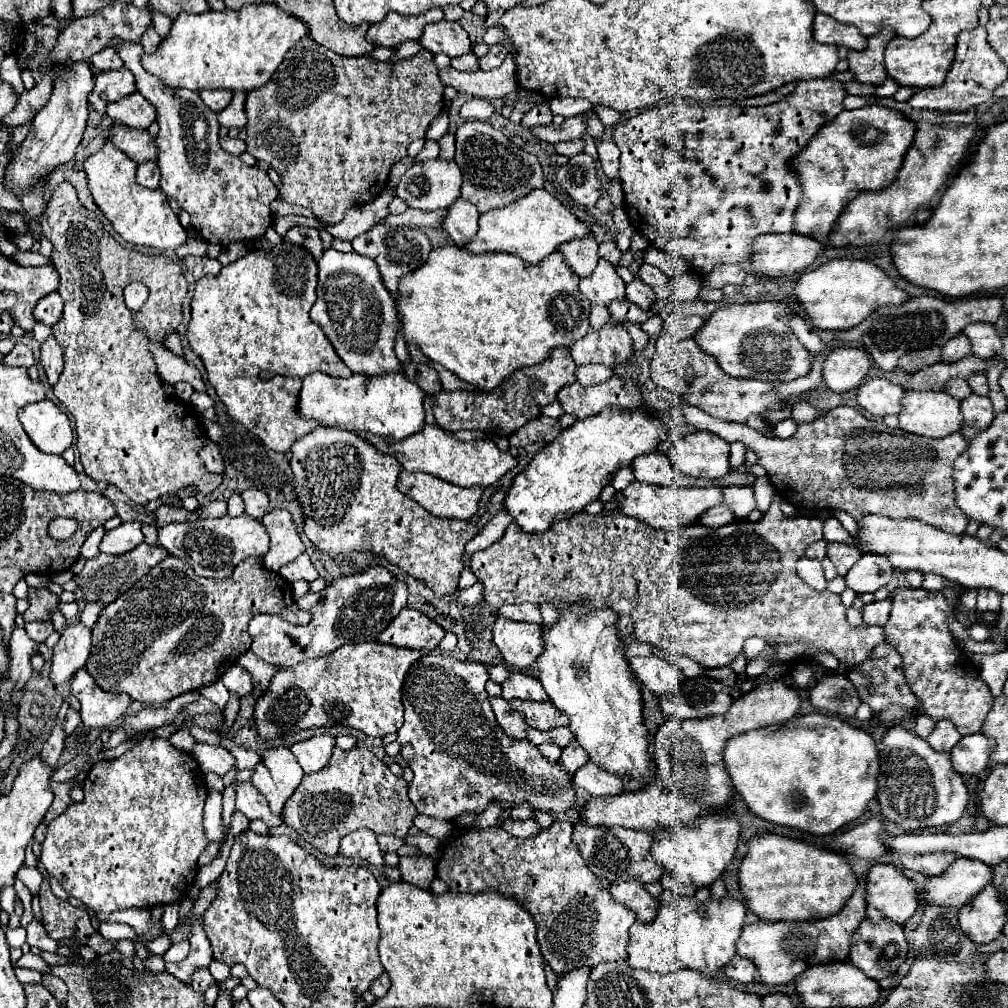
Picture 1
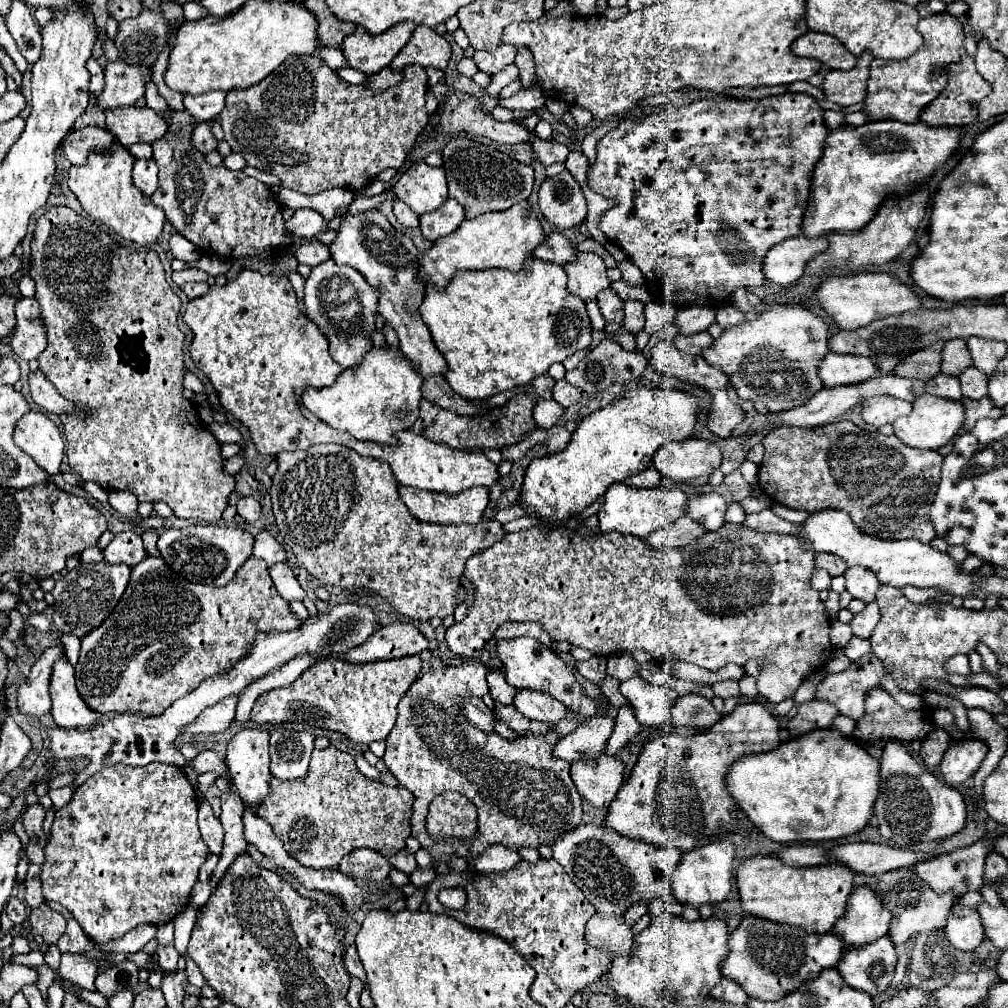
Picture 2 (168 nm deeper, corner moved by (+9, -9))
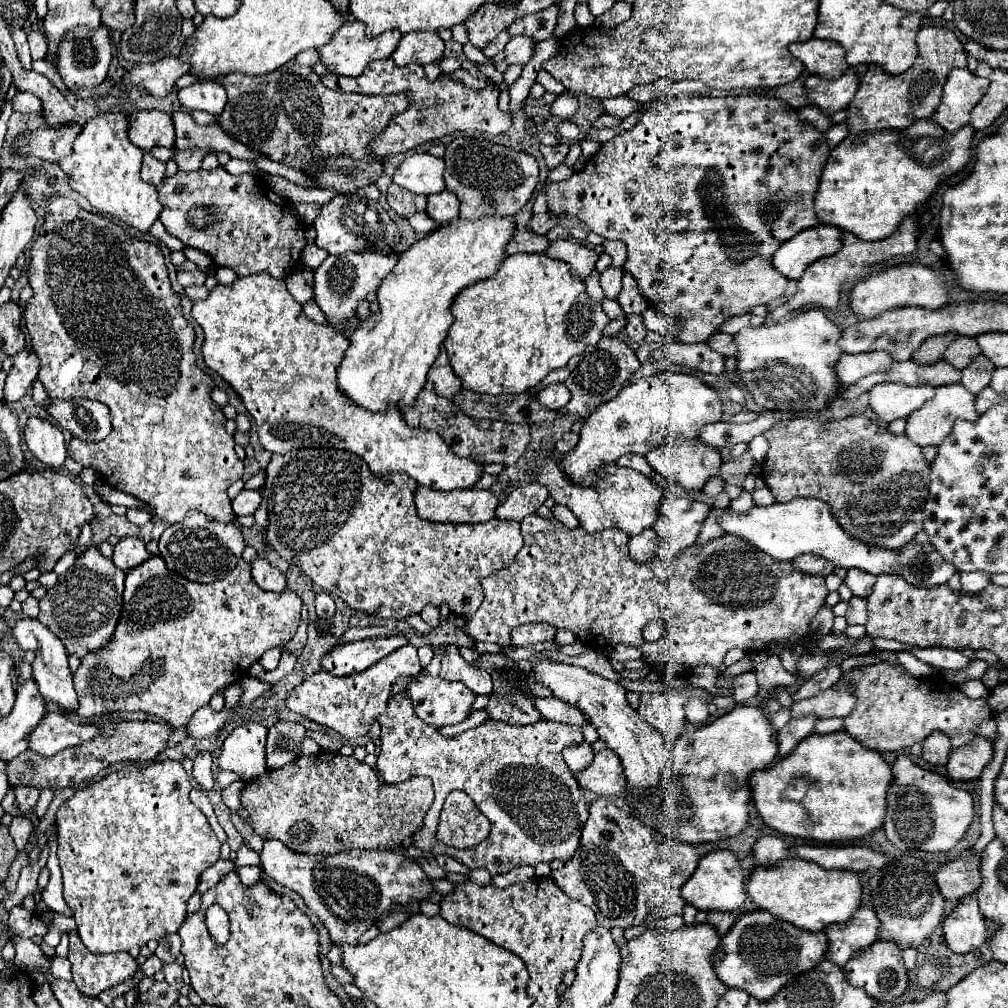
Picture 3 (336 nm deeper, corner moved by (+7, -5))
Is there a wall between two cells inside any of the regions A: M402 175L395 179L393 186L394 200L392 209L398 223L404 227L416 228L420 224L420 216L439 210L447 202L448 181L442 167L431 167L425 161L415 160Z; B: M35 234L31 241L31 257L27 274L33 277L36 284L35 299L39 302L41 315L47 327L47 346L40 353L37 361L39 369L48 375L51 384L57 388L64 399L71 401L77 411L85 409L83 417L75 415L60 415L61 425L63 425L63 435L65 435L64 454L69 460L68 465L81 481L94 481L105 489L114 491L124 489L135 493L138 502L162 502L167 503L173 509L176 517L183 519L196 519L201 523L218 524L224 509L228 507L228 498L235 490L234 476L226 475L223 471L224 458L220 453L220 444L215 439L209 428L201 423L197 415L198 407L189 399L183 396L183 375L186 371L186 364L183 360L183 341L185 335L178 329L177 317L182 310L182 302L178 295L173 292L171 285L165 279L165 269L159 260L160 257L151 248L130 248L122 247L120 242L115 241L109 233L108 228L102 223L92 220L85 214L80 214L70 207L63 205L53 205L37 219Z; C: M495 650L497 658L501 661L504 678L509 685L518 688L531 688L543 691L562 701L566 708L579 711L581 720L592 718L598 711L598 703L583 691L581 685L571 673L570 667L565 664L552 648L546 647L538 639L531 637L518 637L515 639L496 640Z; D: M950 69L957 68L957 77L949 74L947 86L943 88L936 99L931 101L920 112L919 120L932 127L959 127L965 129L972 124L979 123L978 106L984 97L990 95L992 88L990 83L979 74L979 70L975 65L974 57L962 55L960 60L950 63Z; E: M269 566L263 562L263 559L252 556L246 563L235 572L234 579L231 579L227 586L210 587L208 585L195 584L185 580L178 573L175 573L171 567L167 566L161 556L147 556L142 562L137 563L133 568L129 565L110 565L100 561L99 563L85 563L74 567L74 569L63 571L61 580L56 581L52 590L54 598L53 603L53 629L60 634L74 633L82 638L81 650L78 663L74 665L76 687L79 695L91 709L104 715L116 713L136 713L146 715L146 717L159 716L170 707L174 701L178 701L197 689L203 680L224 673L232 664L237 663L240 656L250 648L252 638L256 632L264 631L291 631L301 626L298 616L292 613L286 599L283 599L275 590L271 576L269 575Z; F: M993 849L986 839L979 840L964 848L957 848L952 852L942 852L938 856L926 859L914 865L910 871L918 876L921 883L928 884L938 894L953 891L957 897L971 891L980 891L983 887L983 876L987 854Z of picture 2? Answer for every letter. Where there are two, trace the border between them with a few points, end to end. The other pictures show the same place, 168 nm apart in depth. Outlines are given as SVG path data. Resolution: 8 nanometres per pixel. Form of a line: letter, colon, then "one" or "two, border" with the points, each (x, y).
A: two, border (395, 198), (404, 202), (419, 216)
B: one
C: one
D: one
E: two, border (132, 568), (128, 583), (113, 609), (98, 625), (81, 637)
F: one

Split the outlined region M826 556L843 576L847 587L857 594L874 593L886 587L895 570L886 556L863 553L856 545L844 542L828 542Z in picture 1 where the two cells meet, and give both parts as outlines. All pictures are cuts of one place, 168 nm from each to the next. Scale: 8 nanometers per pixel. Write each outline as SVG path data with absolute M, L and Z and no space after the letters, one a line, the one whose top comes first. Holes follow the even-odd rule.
M828 542L826 556L832 560L837 573L846 576L848 570L860 560L862 551L856 545L845 544L844 542Z
M862 553L860 560L848 570L843 578L847 587L857 594L874 593L889 584L894 570L886 556Z

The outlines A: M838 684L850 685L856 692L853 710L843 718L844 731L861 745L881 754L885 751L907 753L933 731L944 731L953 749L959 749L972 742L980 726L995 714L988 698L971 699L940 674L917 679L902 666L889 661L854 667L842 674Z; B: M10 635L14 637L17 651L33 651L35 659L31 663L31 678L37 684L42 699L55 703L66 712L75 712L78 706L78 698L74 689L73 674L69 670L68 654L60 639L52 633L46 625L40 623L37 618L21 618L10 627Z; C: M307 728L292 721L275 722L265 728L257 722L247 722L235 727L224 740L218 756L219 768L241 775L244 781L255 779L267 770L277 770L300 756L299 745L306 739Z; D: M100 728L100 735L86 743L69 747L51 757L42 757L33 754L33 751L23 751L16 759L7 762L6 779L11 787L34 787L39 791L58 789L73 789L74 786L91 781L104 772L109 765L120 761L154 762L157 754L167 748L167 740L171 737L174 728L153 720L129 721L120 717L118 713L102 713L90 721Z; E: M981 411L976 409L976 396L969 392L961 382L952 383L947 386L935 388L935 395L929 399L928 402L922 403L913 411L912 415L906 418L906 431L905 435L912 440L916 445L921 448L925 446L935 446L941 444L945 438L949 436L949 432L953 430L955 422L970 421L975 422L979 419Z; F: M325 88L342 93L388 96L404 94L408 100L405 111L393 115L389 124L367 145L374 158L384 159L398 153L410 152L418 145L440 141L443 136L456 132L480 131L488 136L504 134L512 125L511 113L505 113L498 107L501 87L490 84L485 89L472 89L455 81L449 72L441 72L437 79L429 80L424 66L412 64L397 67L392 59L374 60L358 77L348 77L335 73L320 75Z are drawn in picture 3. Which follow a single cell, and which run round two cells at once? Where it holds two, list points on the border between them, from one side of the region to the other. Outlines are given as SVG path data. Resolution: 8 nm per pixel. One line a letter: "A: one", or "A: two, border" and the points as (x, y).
A: one
B: one
C: two, border (268, 728), (265, 738), (265, 763), (268, 769)
D: one
E: one
F: one

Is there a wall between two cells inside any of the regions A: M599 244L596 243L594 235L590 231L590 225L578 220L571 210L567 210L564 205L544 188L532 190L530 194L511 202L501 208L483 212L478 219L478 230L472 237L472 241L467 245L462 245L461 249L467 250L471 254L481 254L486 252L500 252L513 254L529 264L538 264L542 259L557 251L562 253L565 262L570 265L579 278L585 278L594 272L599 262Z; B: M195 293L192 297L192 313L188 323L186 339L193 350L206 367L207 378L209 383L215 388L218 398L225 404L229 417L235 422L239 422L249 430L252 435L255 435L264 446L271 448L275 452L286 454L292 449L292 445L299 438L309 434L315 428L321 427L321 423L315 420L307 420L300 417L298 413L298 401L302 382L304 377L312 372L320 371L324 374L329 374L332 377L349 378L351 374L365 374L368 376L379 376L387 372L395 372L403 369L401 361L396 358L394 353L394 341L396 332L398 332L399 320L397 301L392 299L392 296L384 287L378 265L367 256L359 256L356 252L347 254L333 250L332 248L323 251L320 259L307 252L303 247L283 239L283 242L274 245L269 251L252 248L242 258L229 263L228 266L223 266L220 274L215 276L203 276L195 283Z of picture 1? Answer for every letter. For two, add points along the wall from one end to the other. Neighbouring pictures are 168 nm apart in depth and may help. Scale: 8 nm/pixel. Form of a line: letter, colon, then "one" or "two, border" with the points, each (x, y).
A: two, border (590, 233), (564, 242), (557, 250)
B: two, border (317, 259), (316, 296), (308, 311), (308, 315), (321, 328), (337, 355), (353, 372)

